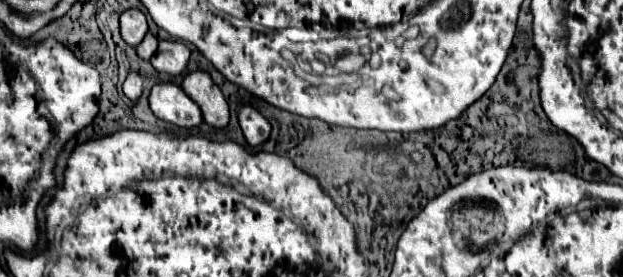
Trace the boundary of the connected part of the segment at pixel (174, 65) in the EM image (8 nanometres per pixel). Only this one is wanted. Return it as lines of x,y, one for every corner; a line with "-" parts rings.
163,40
159,42
159,50
155,52
155,56
151,58
151,66
157,72
179,76
189,64
189,54
191,52
183,42

